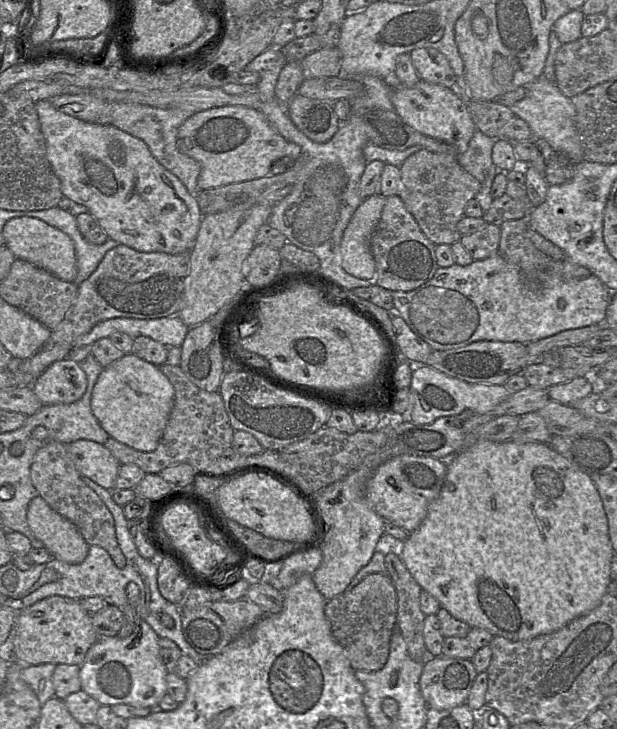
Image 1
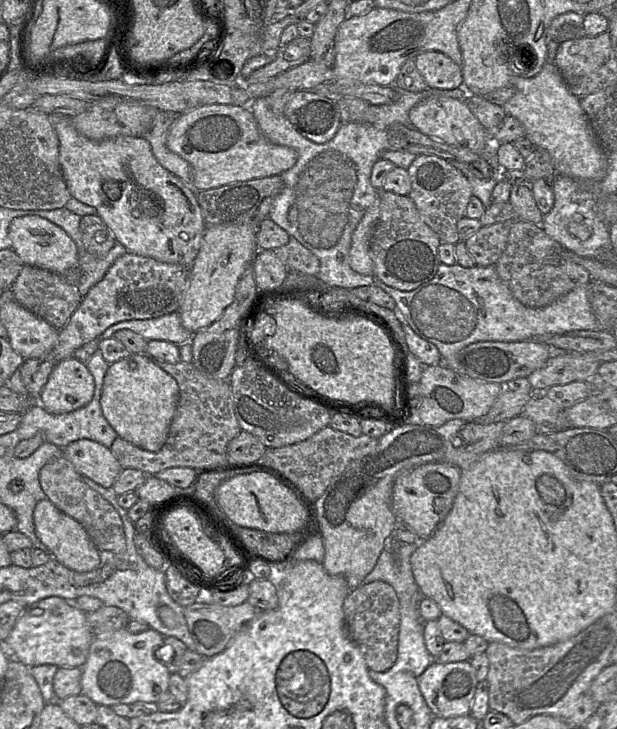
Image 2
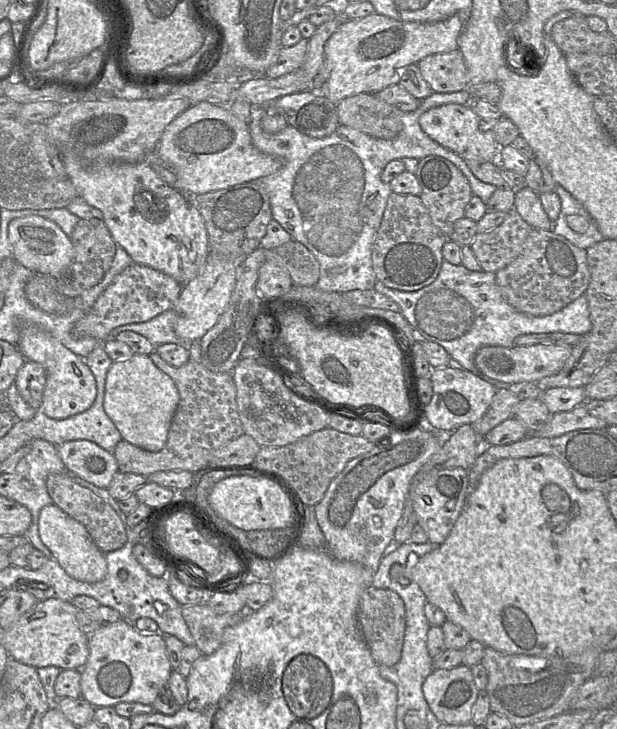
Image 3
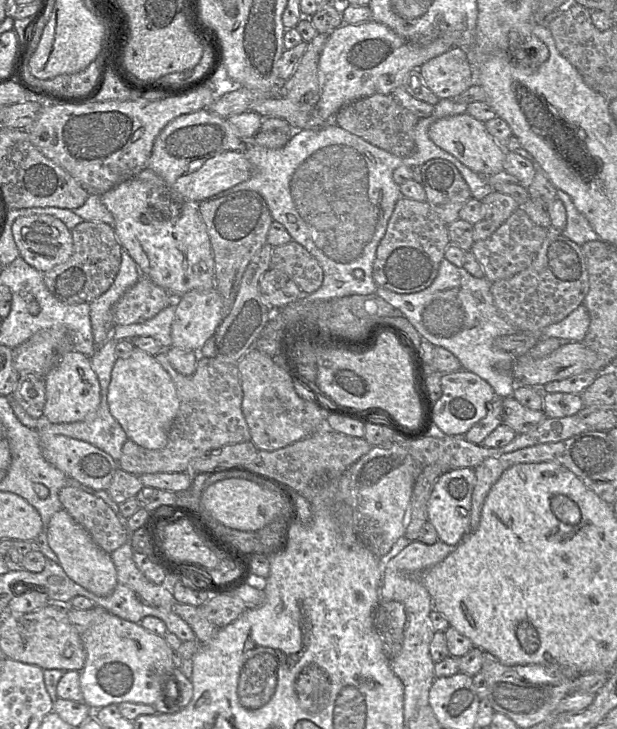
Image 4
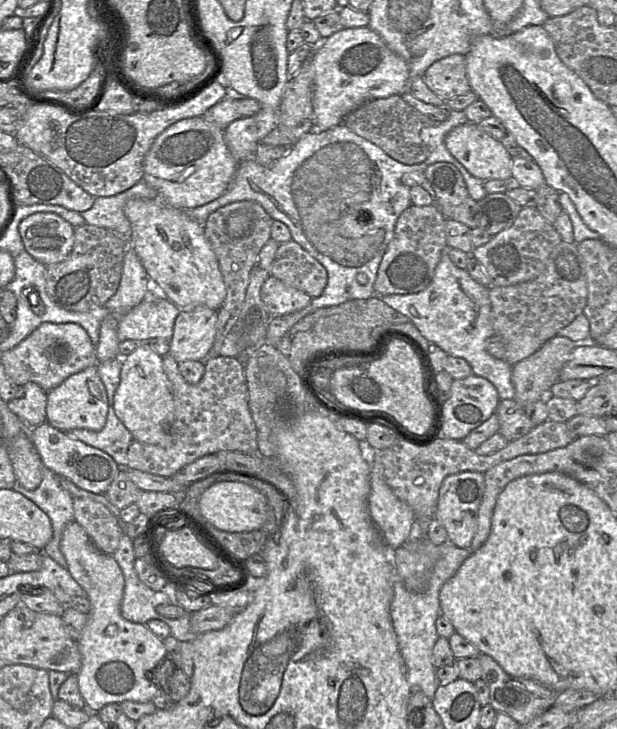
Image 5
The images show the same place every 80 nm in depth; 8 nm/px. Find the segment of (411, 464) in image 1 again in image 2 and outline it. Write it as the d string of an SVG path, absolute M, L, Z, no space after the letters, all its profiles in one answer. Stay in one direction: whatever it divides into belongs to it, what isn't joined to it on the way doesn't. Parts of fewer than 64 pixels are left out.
M444 462L420 465L400 474L393 485L391 503L398 521L403 522L421 540L428 539L450 511L458 492L461 469Z

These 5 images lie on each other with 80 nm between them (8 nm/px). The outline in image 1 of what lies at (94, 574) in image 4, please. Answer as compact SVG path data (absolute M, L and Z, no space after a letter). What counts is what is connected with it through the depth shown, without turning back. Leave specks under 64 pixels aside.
M39 495L33 498L28 505L27 523L34 535L43 542L45 548L52 554L53 558L69 564L80 564L86 559L89 545L77 527L53 510Z

